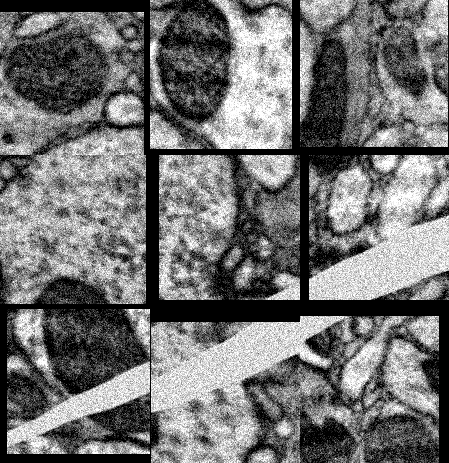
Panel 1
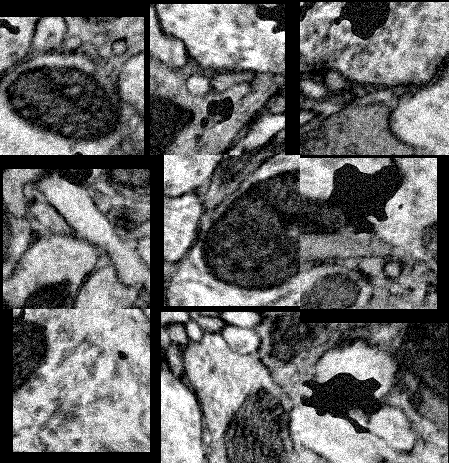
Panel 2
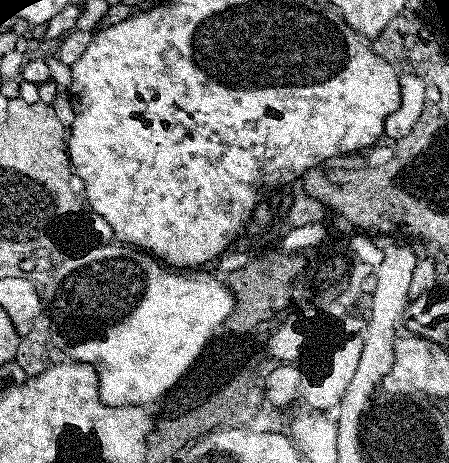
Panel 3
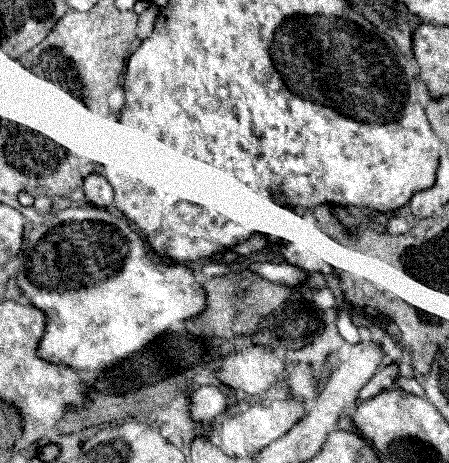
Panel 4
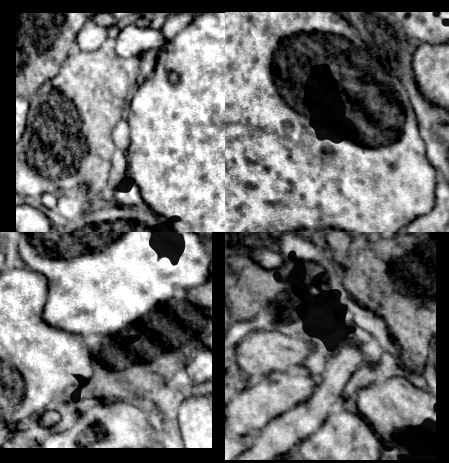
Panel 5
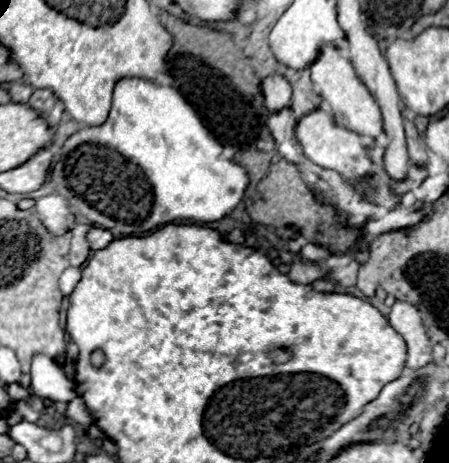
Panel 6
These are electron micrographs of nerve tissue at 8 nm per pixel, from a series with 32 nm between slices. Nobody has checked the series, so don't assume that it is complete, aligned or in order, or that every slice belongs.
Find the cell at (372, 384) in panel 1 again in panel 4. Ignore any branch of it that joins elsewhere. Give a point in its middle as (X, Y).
(384, 380)

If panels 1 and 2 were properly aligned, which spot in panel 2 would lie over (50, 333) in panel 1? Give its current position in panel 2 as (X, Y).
(288, 177)

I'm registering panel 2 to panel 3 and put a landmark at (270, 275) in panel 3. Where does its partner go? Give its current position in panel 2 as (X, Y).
(341, 128)

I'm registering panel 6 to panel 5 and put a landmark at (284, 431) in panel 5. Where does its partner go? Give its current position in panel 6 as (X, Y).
(365, 64)

